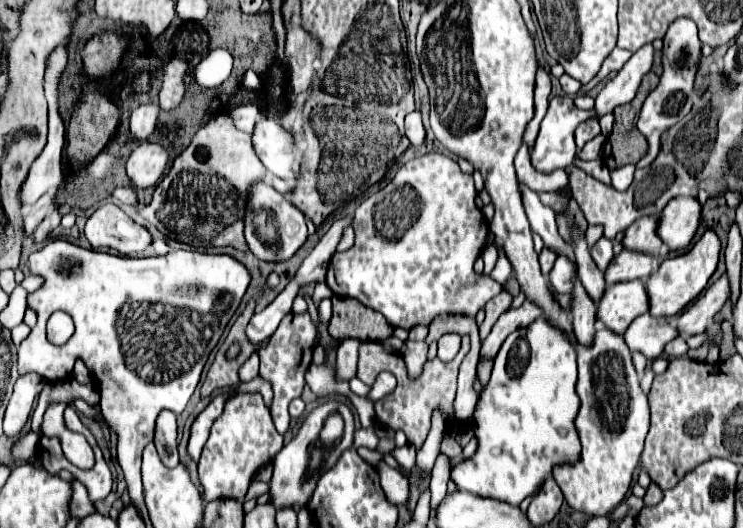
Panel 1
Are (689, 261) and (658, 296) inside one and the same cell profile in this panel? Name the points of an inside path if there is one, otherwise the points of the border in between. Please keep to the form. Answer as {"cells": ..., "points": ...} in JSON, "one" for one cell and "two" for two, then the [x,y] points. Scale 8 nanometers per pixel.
{"cells":"one","points":[[677,282]]}

